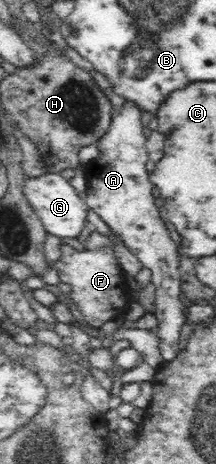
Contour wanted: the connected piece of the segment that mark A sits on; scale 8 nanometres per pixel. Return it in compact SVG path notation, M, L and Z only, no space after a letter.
M126 100L119 111L114 114L113 118L111 119L109 130L106 131L102 139L96 143L99 149L98 158L95 161L86 162L83 164L83 171L86 176L86 180L88 181L88 186L90 186L88 187L89 191L86 195L85 201L86 206L88 206L89 209L93 209L93 211L95 211L95 213L97 213L102 220L104 220L104 222L106 222L106 225L110 227L114 235L120 236L120 240L123 241L125 247L127 247L142 262L143 267L146 267L146 269L150 269L150 271L152 271L151 282L156 286L156 310L153 312L157 319L156 334L158 334L158 338L160 338L160 353L162 354L164 361L167 362L172 361L180 353L180 350L178 349L178 339L180 339L180 329L182 329L182 325L184 325L184 321L186 321L187 316L184 315L183 303L179 299L181 295L181 273L179 270L180 254L178 254L178 251L180 249L178 249L178 244L172 241L170 231L167 229L165 223L160 217L158 212L159 208L155 205L156 199L152 194L152 190L155 186L150 182L148 169L146 169L146 163L149 161L149 153L147 150L147 138L144 136L144 125L141 122L141 113L141 109L139 109L134 102Z

